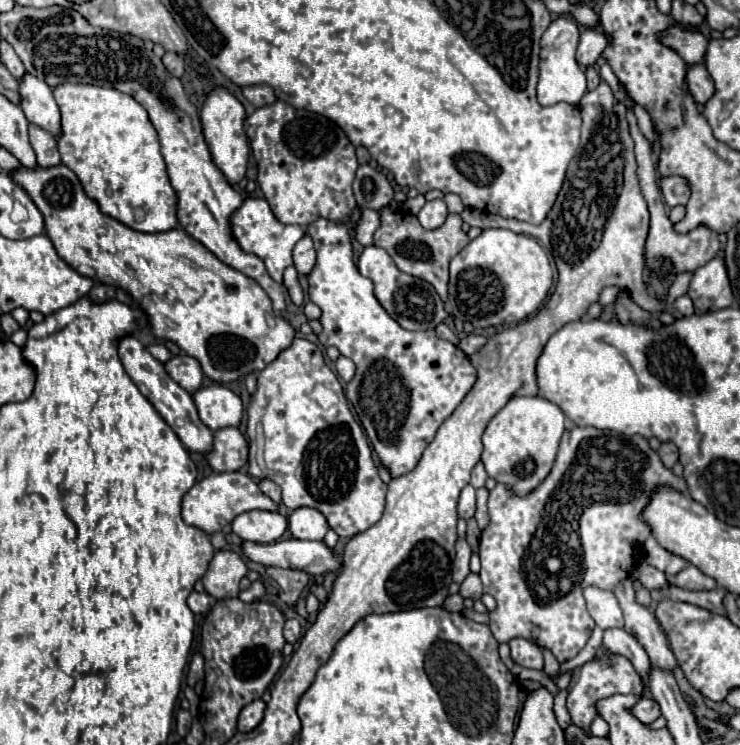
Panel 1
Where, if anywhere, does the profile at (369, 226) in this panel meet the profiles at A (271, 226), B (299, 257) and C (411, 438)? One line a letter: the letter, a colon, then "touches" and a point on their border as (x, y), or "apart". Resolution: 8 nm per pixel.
A: apart
B: apart
C: touches (356, 224)

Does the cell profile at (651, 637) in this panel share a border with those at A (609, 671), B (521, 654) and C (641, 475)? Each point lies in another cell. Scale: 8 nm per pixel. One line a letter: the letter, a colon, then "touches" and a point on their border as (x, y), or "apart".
A: apart
B: apart
C: touches (620, 582)

